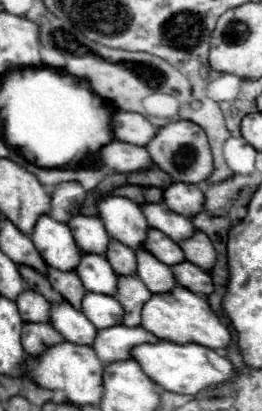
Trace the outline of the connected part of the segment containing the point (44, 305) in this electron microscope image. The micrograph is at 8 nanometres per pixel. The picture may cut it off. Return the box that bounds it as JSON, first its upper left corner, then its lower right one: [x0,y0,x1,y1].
[16,290,48,322]

